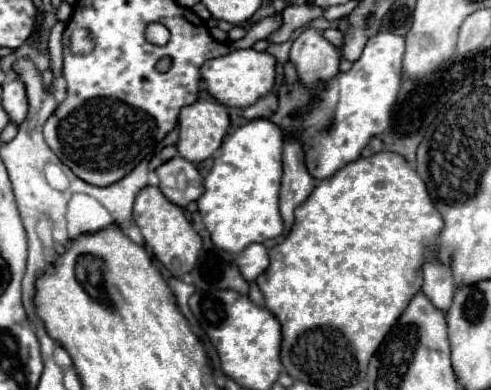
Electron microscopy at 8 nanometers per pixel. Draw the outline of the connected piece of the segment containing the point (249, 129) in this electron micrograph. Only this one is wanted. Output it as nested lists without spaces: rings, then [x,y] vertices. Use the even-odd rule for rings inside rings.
[[[252,120],[232,134],[220,146],[214,166],[204,180],[204,194],[198,200],[198,212],[218,250],[238,254],[248,244],[264,242],[282,234],[278,212],[278,192],[282,178],[282,130],[270,120]]]

